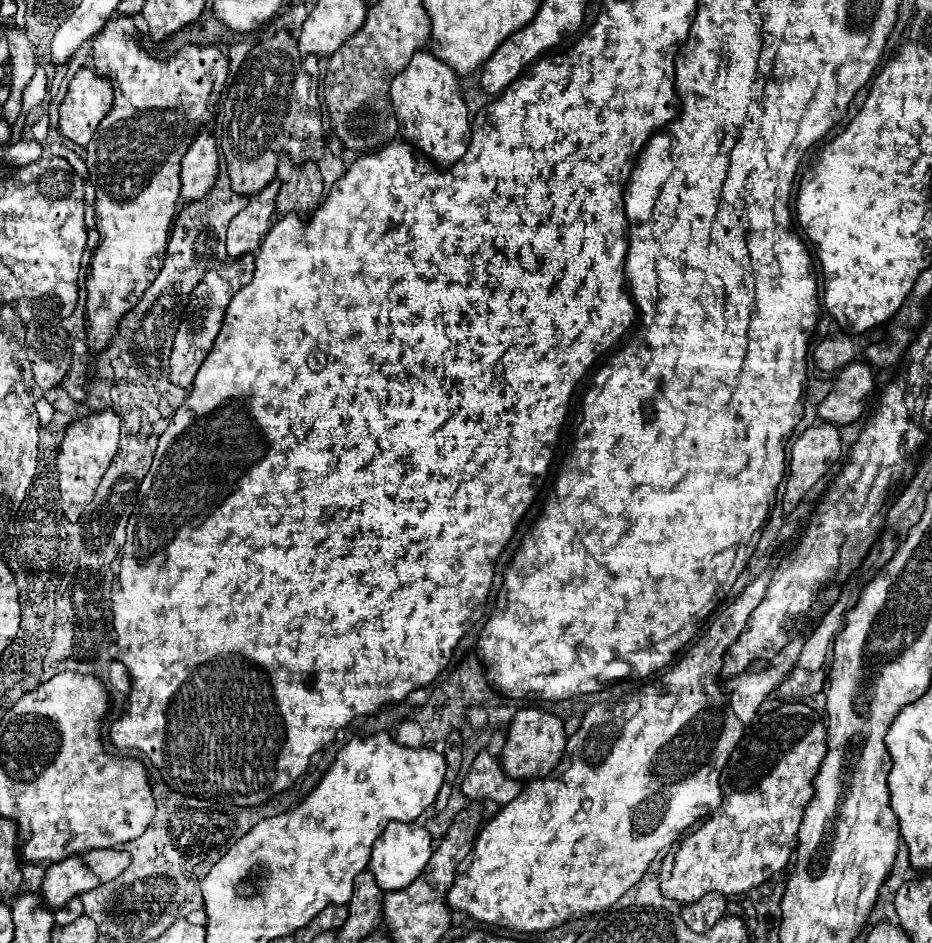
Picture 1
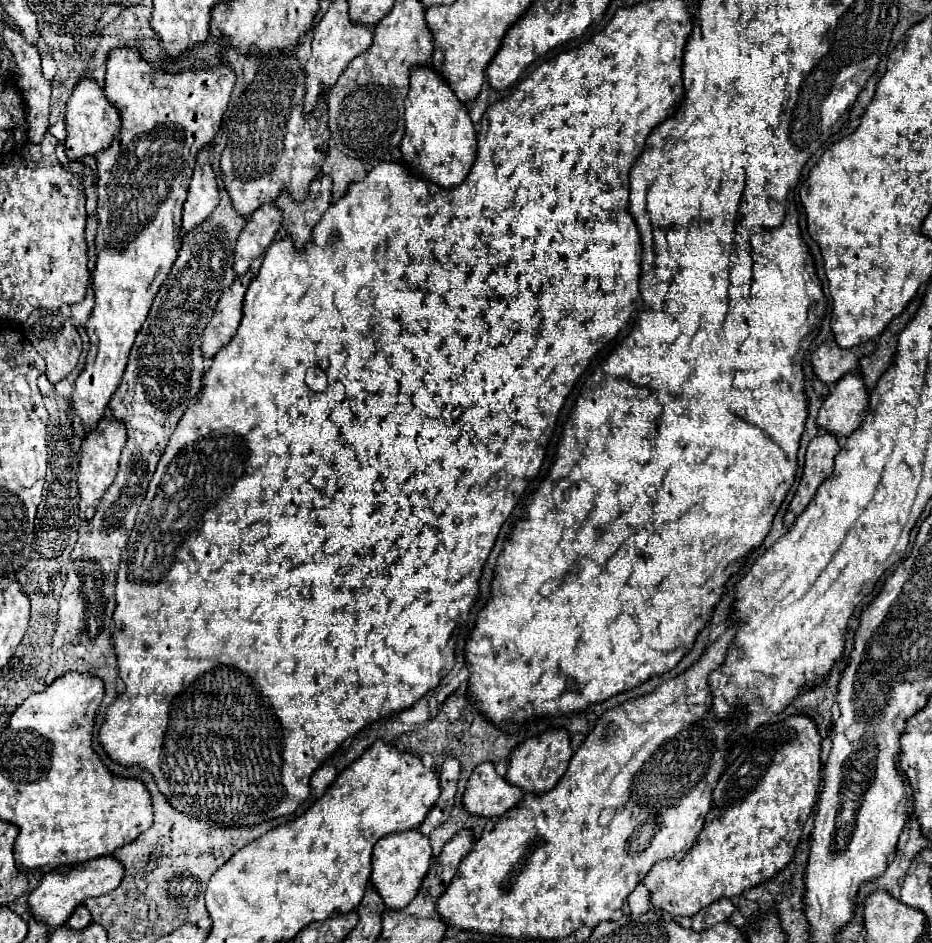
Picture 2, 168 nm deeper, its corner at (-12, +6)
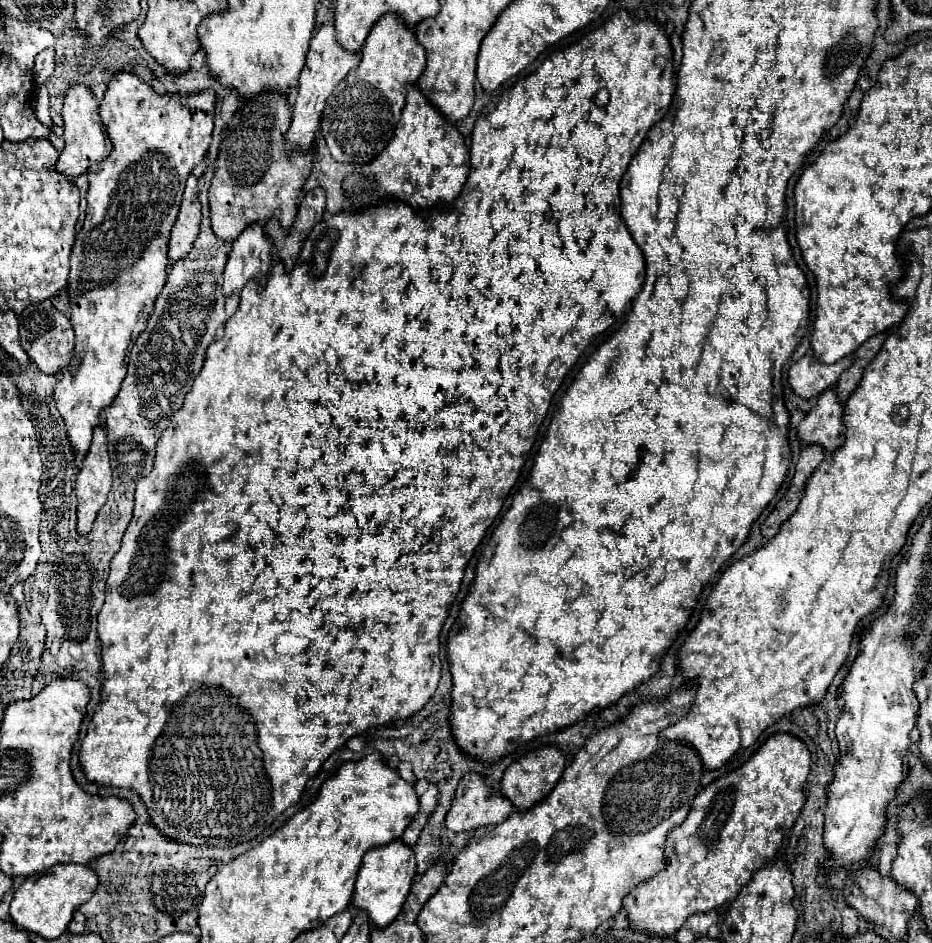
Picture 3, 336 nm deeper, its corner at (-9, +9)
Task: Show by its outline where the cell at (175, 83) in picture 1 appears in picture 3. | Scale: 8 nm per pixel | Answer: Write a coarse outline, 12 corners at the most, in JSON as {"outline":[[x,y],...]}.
{"outline":[[119,71],[71,251],[55,387],[87,453],[167,277],[215,91]]}

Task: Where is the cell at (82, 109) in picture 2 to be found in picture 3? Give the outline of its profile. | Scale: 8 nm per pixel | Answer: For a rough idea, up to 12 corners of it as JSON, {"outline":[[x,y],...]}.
{"outline":[[77,83],[63,99],[57,171],[85,173],[111,153],[99,103]]}

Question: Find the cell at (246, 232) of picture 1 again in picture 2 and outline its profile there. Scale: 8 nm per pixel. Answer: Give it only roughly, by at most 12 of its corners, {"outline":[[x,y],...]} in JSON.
{"outline":[[274,202],[260,206],[238,236],[234,272],[264,256],[282,224]]}

